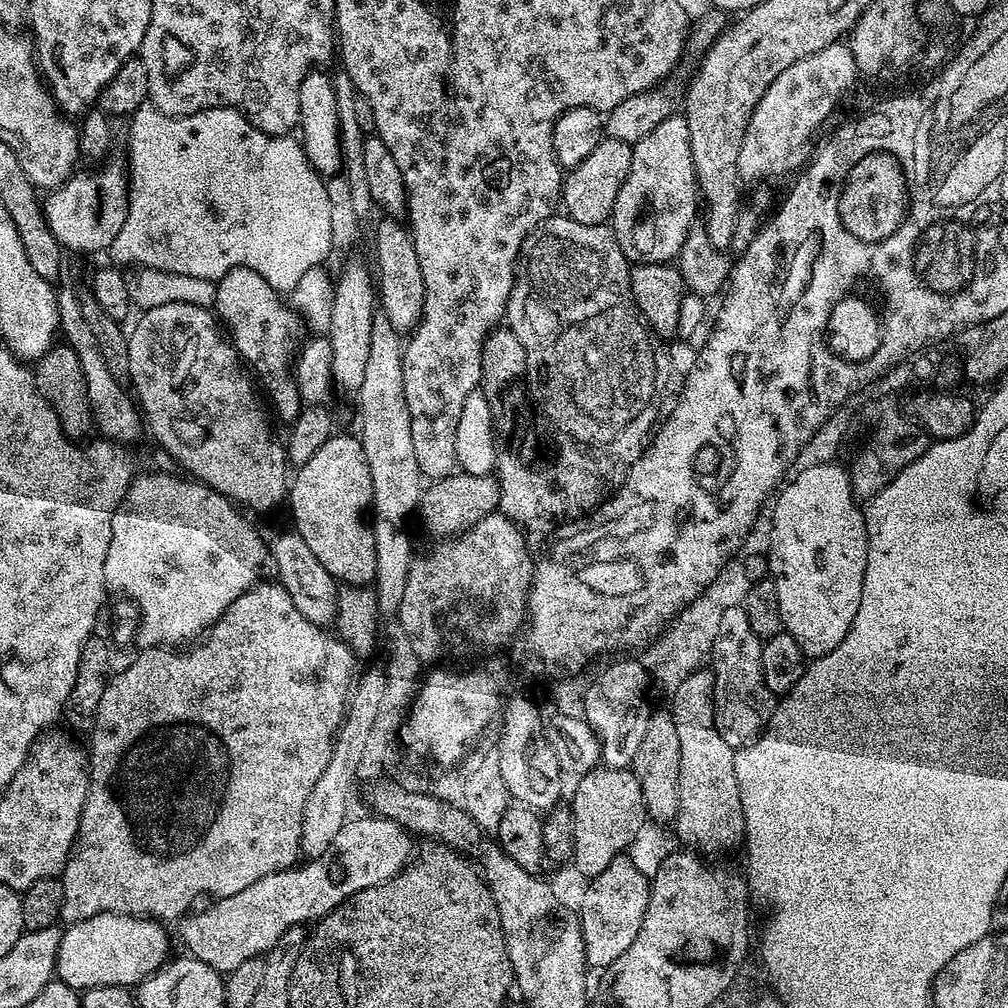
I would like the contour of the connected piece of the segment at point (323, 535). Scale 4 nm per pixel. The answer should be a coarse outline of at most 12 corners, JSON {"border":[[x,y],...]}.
{"border":[[329,435],[293,479],[302,538],[327,571],[371,585],[371,474],[355,435]]}

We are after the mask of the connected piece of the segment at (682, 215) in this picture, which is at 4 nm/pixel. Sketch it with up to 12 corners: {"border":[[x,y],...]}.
{"border":[[683,115],[634,145],[610,227],[633,265],[679,257],[698,189]]}

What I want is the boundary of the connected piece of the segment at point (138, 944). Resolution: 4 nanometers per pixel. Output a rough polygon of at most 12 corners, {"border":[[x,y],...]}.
{"border":[[119,912],[69,923],[55,975],[74,990],[159,971],[159,921]]}

